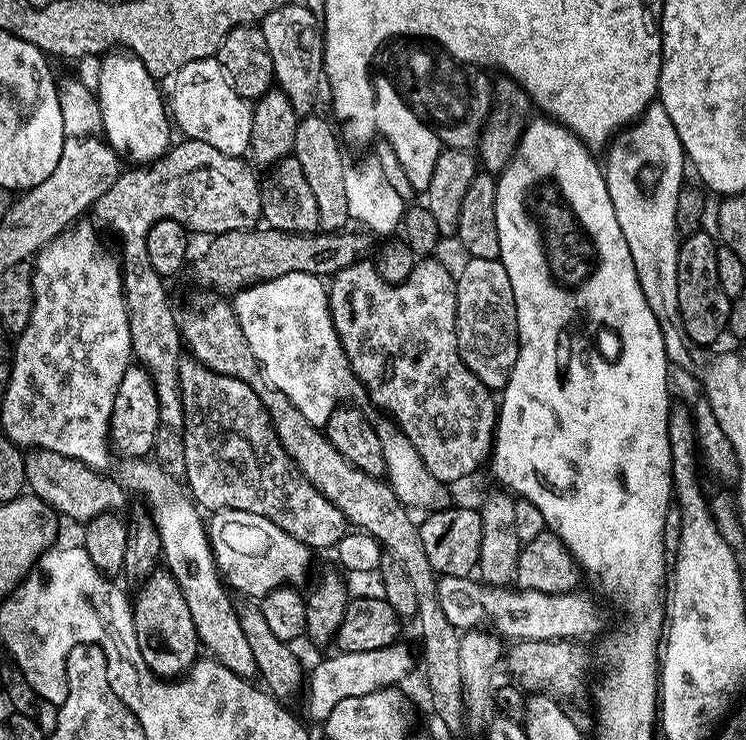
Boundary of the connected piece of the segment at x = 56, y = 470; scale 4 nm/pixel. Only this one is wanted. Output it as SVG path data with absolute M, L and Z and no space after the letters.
M45 448L29 451L24 458L24 478L31 495L41 499L61 517L87 522L98 518L98 514L119 513L120 507L130 499L119 479L111 480L103 471L90 468L74 458L47 452Z

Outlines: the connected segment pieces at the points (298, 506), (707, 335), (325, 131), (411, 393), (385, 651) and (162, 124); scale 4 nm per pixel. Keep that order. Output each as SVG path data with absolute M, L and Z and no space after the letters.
M191 358L181 359L178 366L178 376L180 378L180 389L182 390L182 402L184 403L184 417L186 418L186 430L184 431L184 441L186 442L186 488L193 501L204 510L233 508L234 510L246 510L250 514L262 514L266 518L270 518L270 522L282 526L282 530L286 530L286 534L298 538L298 542L308 545L309 549L312 550L317 550L316 548L320 547L330 547L331 549L336 546L346 531L346 521L342 510L338 510L328 500L325 500L324 495L296 469L296 463L288 457L286 450L277 440L276 432L272 428L272 420L268 417L266 406L258 398L258 394L246 382L239 380L237 376L223 376L217 372L211 372L205 364L199 364L197 360Z
M701 230L683 237L678 250L678 310L682 314L682 326L697 346L712 344L728 327L730 298L718 282L717 238Z
M306 114L295 128L293 155L301 163L305 171L306 182L313 191L318 207L318 220L321 232L345 231L351 223L349 206L347 205L346 172L347 162L340 148L341 139L335 127L317 114Z
M436 258L421 259L414 266L410 278L401 284L387 284L382 279L375 263L357 262L346 266L346 270L336 273L331 277L327 285L328 305L332 311L332 321L338 330L338 338L348 355L350 366L354 370L356 377L364 385L367 399L372 399L378 407L388 407L387 415L391 417L397 428L406 434L406 438L418 450L426 470L434 474L434 478L445 482L451 480L464 480L471 472L476 472L480 467L489 463L492 455L492 445L496 438L496 413L498 411L498 400L494 395L493 389L487 388L478 377L469 370L462 362L460 351L458 350L458 338L456 337L456 281L453 273L448 273L448 268L444 264L439 264Z
M393 646L391 648L383 648L382 650L366 650L365 652L342 652L337 651L336 656L328 656L316 669L311 669L310 675L306 680L306 693L308 692L308 716L316 722L323 722L330 714L330 710L334 710L334 706L338 706L338 702L342 702L342 698L358 698L362 694L370 694L378 692L382 688L390 688L400 686L400 683L407 678L412 672L412 667L417 667L418 660L412 657L412 652L408 648L400 648L401 646Z
M113 51L100 61L98 86L94 92L100 101L103 139L117 156L125 161L132 160L128 162L136 166L147 166L159 160L168 151L173 139L170 112L156 84L159 84L157 77L149 74L144 63L127 51Z

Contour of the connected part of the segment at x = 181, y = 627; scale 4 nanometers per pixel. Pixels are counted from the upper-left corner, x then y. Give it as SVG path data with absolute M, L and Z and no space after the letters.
M157 567L155 572L146 578L146 582L139 585L137 596L134 596L132 606L132 617L134 618L134 630L138 634L138 646L142 650L142 658L146 658L146 666L153 674L161 678L179 678L196 663L198 653L202 645L196 627L194 618L190 618L190 606L186 606L186 598L178 586L178 582L172 577L172 573L167 567Z

